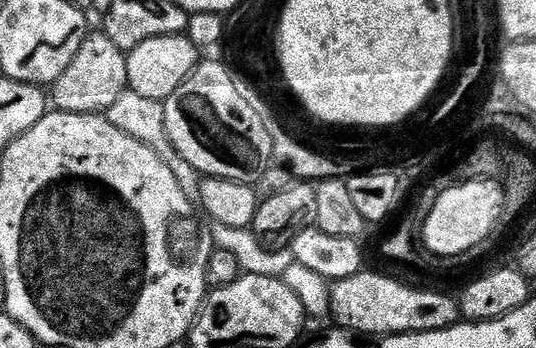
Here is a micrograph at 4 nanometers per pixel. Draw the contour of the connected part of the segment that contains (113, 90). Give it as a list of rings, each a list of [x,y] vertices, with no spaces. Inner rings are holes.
[[[90,33],[86,35],[79,53],[75,55],[75,61],[71,61],[71,65],[59,76],[57,82],[52,84],[51,103],[56,110],[65,111],[68,115],[101,115],[112,112],[118,106],[116,103],[120,101],[121,94],[126,94],[128,86],[126,52],[121,51],[119,45],[115,45],[115,41],[108,39],[105,34]]]

